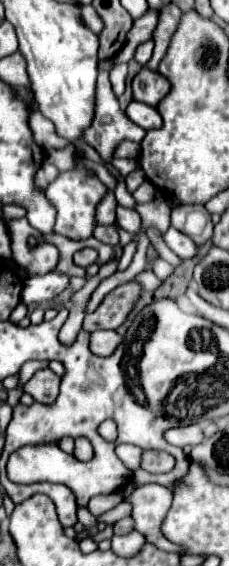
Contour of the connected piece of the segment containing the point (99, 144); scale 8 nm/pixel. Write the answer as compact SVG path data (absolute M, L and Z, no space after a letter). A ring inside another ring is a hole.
M108 72L98 74L96 84L96 100L94 100L94 120L84 130L84 140L90 144L104 160L112 158L112 152L118 140L128 140L141 143L146 130L132 124L128 116L120 110L118 98L112 92Z

